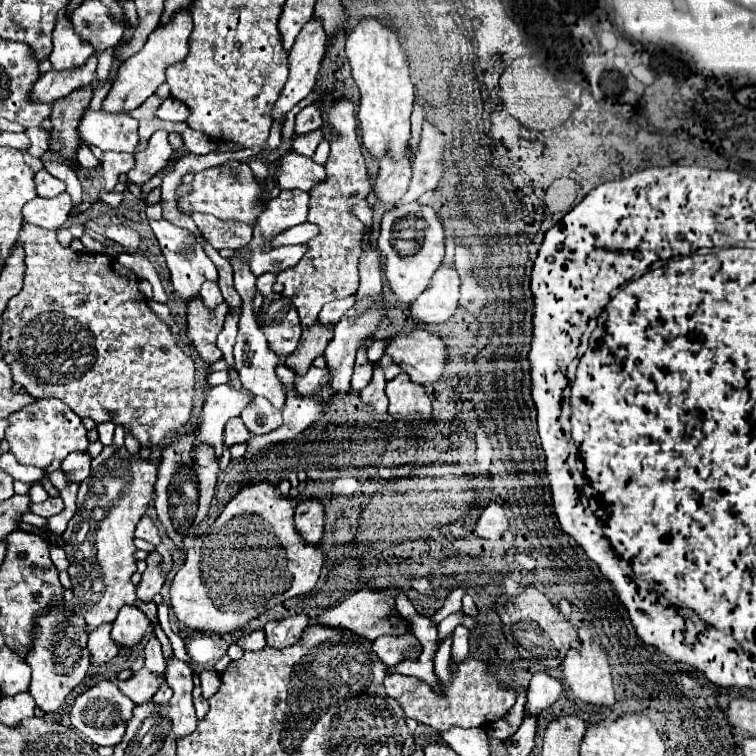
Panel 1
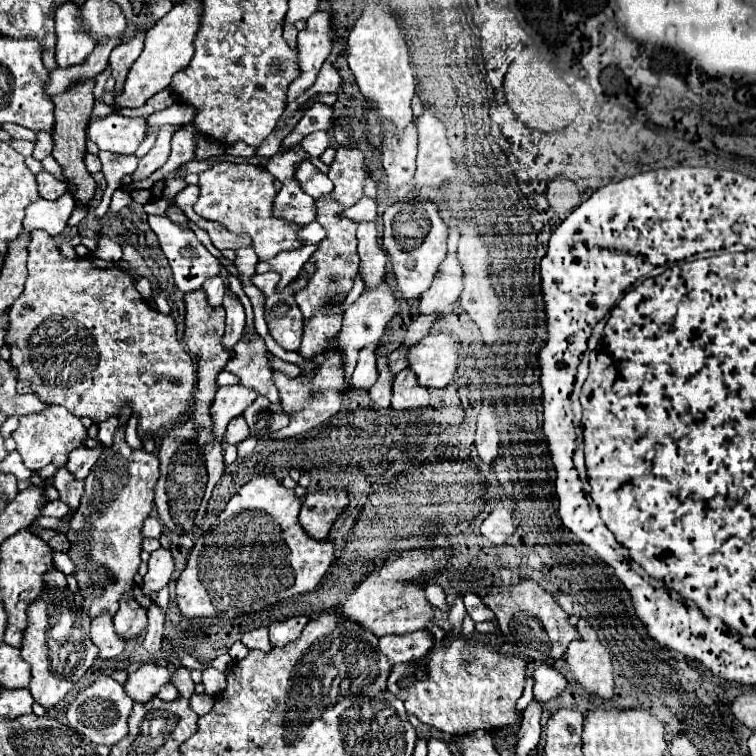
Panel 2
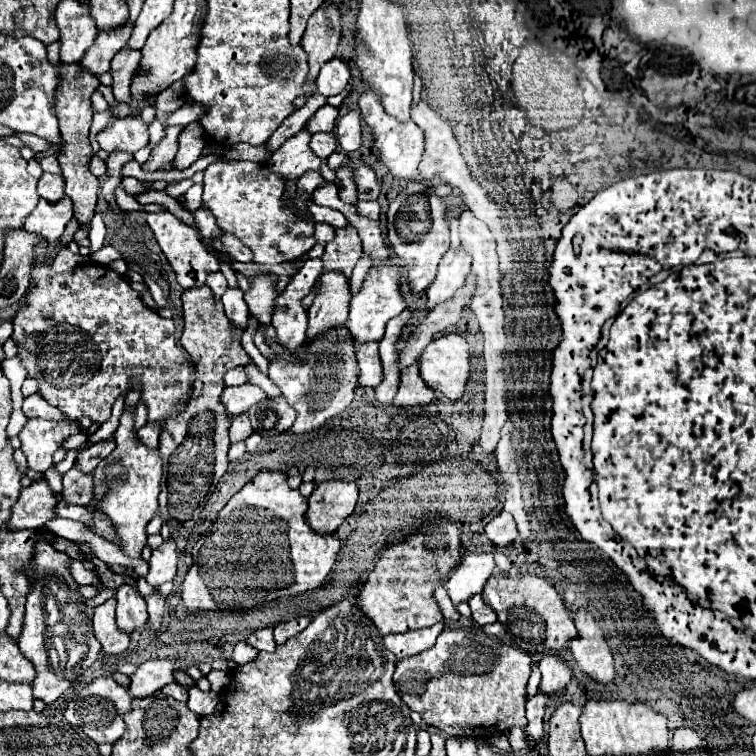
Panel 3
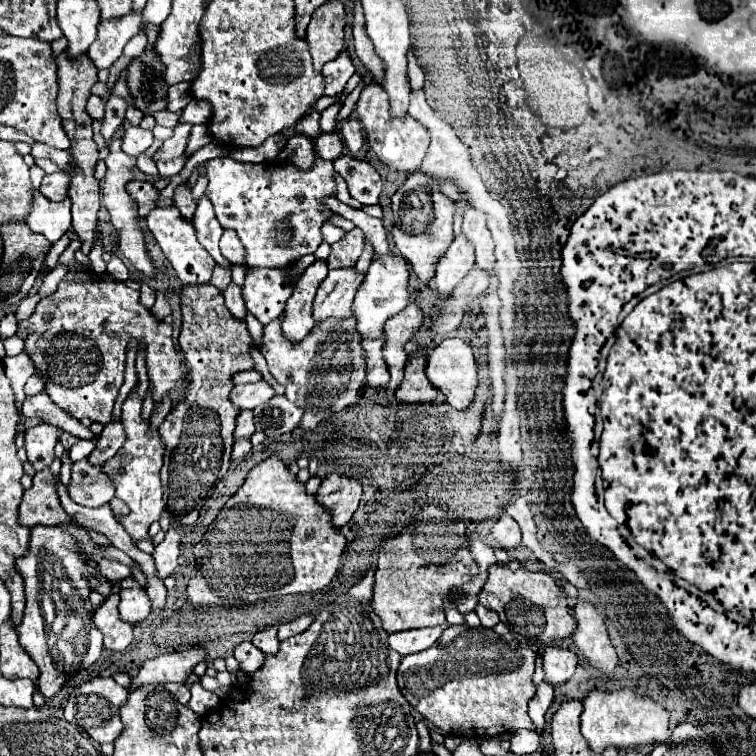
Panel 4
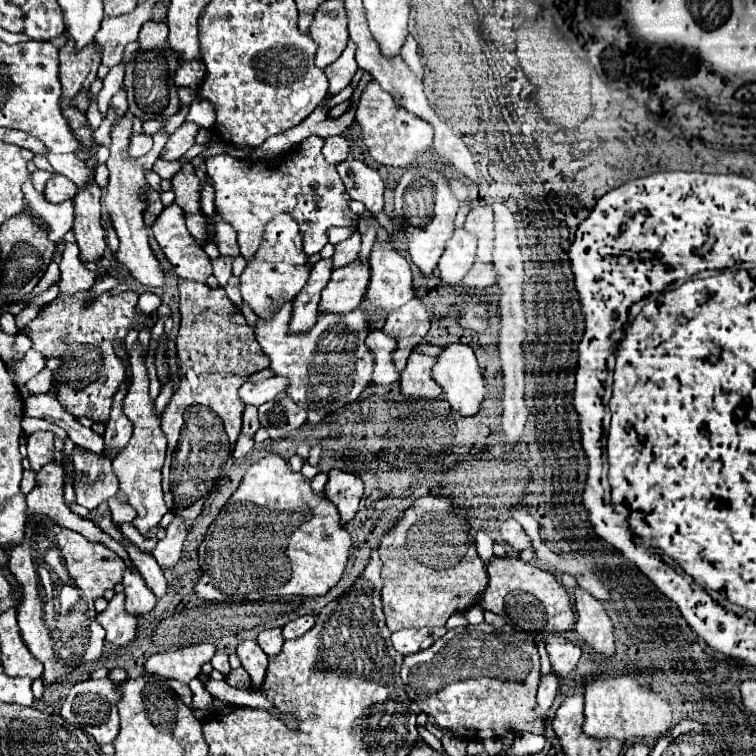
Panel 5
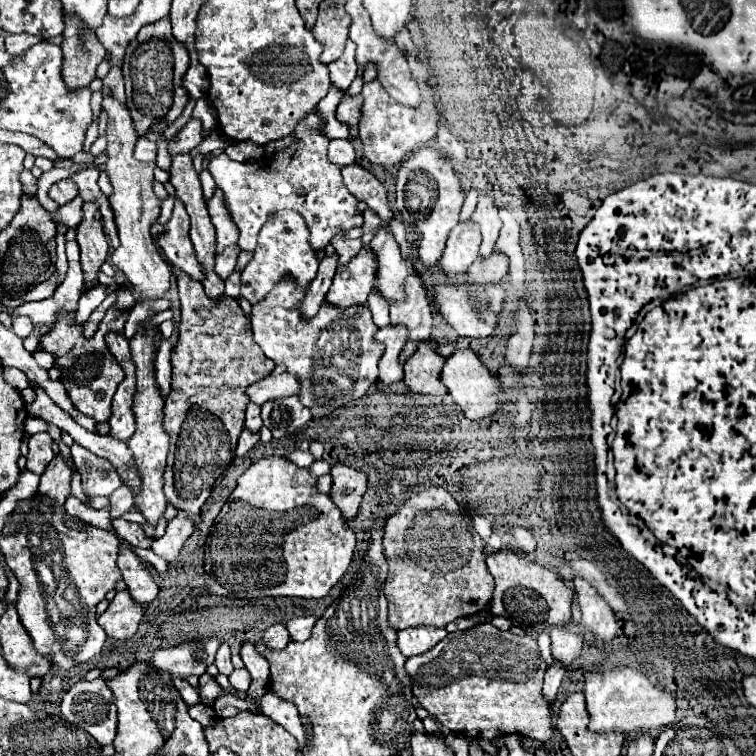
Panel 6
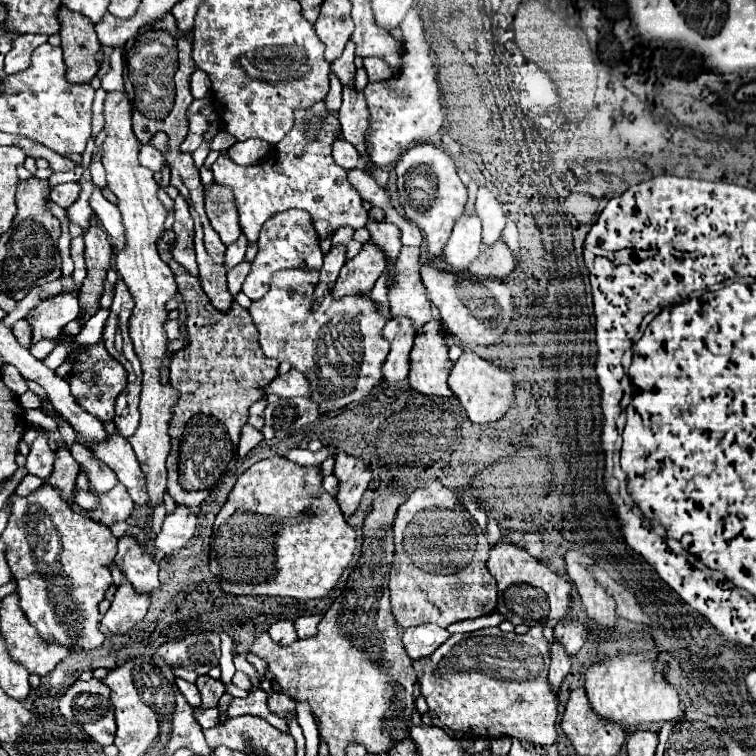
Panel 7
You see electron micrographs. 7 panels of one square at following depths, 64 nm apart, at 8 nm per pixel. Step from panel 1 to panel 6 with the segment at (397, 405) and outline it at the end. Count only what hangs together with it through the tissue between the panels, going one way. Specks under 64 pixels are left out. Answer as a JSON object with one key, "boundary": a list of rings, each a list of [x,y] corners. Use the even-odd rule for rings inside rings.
{"boundary":[[[426,338],[416,344],[416,352],[404,362],[404,382],[416,394],[442,396],[446,386],[440,382],[440,372],[444,366],[444,356],[438,354],[438,344],[434,338]]]}

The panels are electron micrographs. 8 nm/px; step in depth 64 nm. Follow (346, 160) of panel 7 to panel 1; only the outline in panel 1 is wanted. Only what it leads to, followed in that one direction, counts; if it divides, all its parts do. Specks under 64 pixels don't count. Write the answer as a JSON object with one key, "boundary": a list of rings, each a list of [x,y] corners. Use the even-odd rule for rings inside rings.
{"boundary":[[[314,130],[310,134],[302,134],[302,136],[294,138],[294,148],[292,150],[298,152],[298,154],[304,154],[304,156],[314,154],[316,148],[318,148],[318,144],[322,142],[322,138],[324,138],[322,130]]]}

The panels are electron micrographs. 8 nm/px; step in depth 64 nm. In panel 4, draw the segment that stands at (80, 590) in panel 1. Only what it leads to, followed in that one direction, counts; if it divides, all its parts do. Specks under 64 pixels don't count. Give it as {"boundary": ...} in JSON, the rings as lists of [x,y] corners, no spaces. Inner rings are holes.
{"boundary":[[[138,384],[128,394],[126,402],[122,404],[122,418],[124,428],[128,430],[128,442],[118,450],[118,454],[104,464],[104,470],[108,470],[108,476],[112,482],[116,482],[116,496],[124,500],[130,508],[130,514],[120,520],[120,524],[126,528],[126,532],[136,540],[148,540],[148,528],[152,522],[158,522],[164,512],[164,500],[162,500],[162,484],[160,484],[160,468],[164,458],[164,444],[160,440],[160,434],[156,428],[150,426],[142,418],[142,398],[136,394]]]}

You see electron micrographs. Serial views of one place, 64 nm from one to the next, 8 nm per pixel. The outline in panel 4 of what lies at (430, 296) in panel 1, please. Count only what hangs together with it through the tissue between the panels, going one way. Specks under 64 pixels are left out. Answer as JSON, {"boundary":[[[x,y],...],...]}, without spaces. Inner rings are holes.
{"boundary":[[[458,234],[446,254],[438,260],[436,276],[432,280],[432,286],[440,294],[452,292],[460,280],[472,270],[474,266],[474,246],[466,240],[464,234]]]}

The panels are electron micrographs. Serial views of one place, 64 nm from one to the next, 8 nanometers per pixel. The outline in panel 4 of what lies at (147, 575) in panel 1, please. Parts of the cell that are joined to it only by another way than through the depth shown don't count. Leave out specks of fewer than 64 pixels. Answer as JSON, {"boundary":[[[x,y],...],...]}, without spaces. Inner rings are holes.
{"boundary":[[[174,526],[166,532],[166,538],[154,548],[154,560],[156,560],[156,570],[160,578],[164,580],[166,576],[172,576],[174,570],[178,568],[178,554],[180,554],[180,534]]]}

